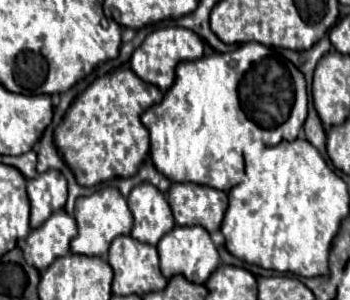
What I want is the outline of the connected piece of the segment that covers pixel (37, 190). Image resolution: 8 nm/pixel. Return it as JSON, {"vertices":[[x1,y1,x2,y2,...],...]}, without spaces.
{"vertices":[[46,171,34,179,28,179,30,197,30,227,42,225,54,211,60,211,66,203,66,179,60,171]]}

